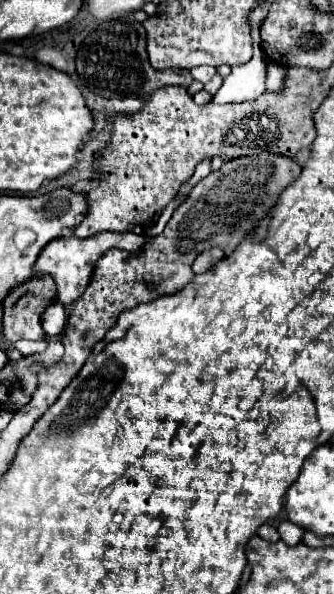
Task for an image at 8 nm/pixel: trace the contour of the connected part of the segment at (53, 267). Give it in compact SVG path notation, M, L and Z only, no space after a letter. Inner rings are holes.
M97 233L93 237L87 237L87 239L77 239L73 235L71 237L59 237L59 239L53 239L53 243L45 245L45 249L41 251L41 255L35 263L35 275L51 273L57 281L57 299L63 305L71 305L87 289L89 277L93 277L93 265L97 265L97 261L101 259L101 253L107 253L109 249L139 251L145 245L145 241L147 239L143 235L135 235L135 233L121 233L121 235Z

